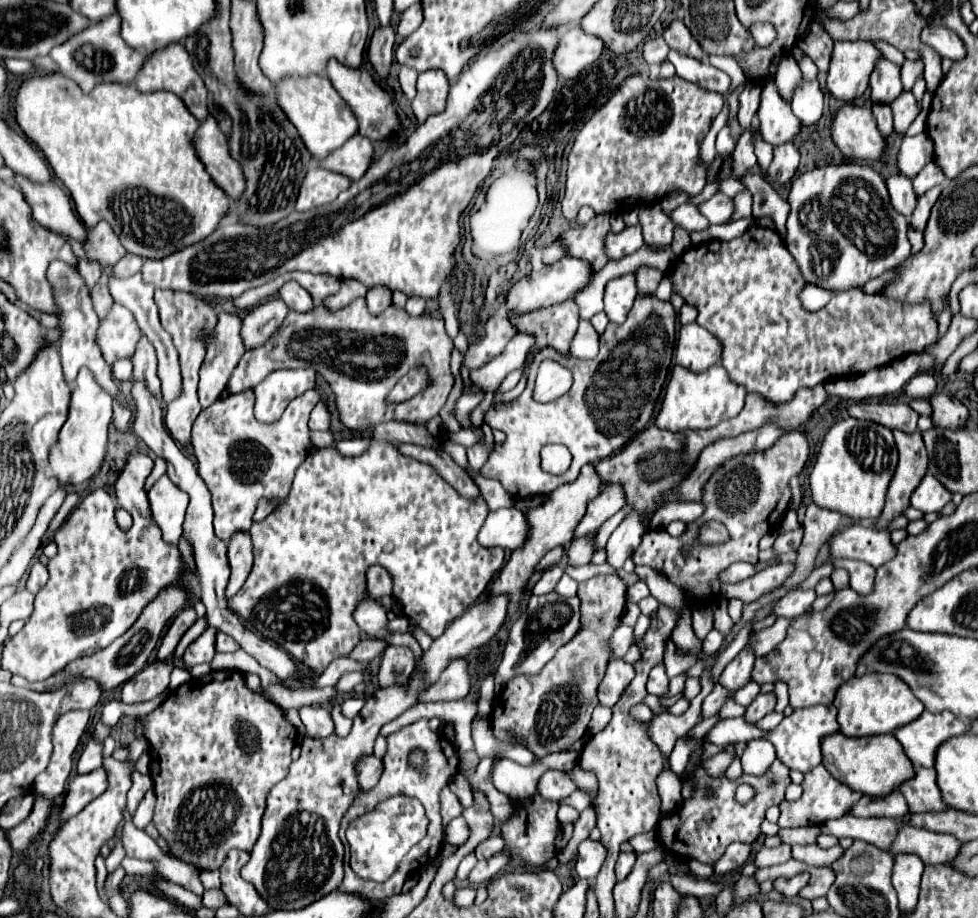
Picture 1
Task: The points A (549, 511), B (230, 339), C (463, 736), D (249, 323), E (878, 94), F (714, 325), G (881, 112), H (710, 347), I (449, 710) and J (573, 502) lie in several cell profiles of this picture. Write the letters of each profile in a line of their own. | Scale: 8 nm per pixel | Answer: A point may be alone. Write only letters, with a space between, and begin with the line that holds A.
A J
B
C I
D
E
F
G
H

